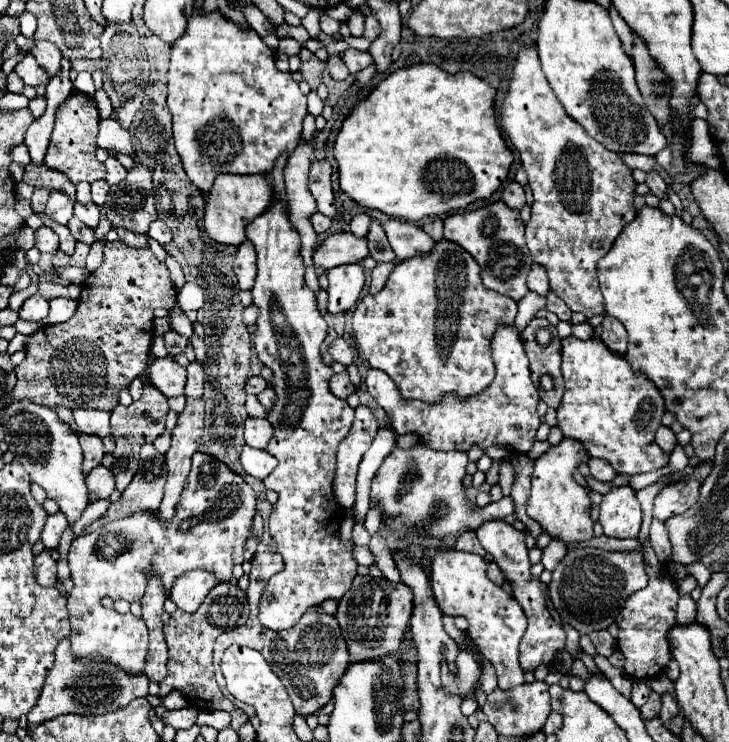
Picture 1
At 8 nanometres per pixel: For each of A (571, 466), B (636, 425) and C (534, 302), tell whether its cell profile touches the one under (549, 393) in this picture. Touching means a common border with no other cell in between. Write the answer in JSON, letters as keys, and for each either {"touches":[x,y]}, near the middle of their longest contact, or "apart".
{"A":"apart","B":{"touches":[561,374]},"C":{"touches":[527,324]}}

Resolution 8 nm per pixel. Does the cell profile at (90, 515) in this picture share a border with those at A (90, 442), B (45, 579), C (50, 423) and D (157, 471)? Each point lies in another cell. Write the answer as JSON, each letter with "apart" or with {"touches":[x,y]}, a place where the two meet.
{"A":"apart","B":"apart","C":{"touches":[78,519]},"D":{"touches":[103,514]}}

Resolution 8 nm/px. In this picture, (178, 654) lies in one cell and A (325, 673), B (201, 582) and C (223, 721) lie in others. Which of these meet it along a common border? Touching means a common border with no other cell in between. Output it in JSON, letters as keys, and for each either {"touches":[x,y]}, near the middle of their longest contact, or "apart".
{"A":{"touches":[214,670]},"B":{"touches":[201,602]},"C":{"touches":[230,717]}}

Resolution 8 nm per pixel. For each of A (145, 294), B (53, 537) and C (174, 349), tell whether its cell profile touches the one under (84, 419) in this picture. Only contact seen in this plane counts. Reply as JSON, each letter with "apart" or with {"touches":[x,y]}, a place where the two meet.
{"A":{"touches":[91,408]},"B":"apart","C":"apart"}

